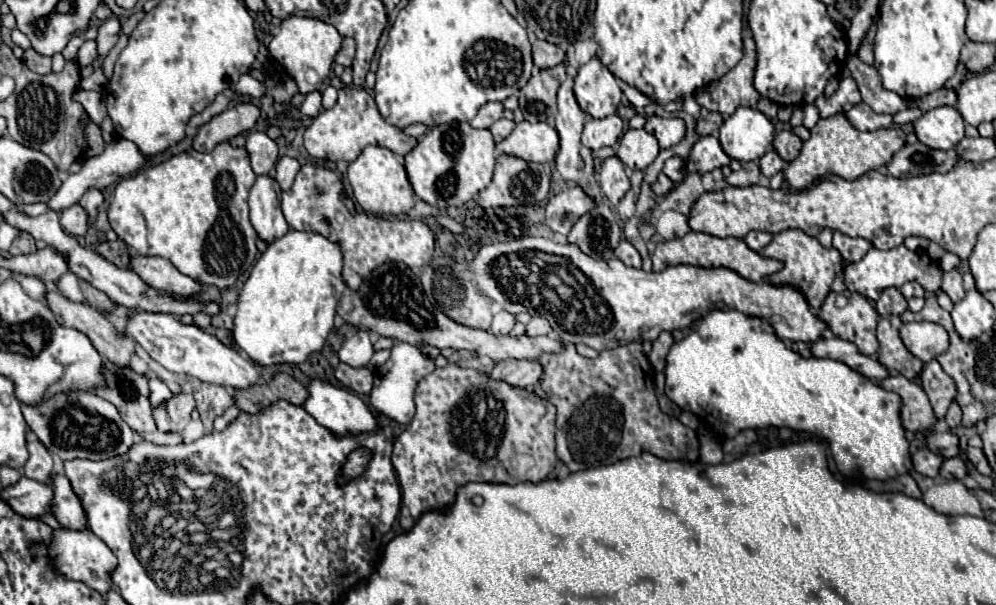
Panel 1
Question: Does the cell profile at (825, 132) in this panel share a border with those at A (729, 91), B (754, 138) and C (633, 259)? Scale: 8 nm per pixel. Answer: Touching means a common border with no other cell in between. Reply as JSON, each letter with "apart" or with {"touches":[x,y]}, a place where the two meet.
{"A":"apart","B":"apart","C":"apart"}

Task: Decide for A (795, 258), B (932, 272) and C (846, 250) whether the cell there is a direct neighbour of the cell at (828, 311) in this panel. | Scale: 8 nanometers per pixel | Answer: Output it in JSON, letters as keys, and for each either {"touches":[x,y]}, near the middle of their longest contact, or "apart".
{"A":{"touches":[823,301]},"B":{"touches":[861,295]},"C":"apart"}

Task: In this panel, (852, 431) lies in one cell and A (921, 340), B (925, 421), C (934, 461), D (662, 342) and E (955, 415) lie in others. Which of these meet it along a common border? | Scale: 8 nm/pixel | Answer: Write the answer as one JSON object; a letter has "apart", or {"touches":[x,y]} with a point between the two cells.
{"A":"apart","B":{"touches":[900,401]},"C":{"touches":[911,462]},"D":{"touches":[667,356]},"E":"apart"}

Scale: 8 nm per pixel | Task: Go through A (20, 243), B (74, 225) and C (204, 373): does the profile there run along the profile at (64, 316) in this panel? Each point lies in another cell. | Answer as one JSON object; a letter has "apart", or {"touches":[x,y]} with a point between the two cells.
{"A":"apart","B":"apart","C":{"touches":[132,339]}}

